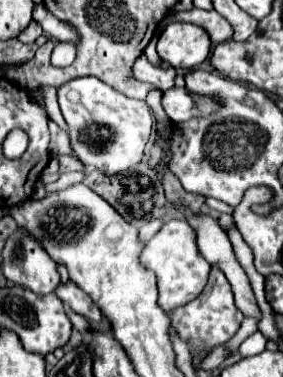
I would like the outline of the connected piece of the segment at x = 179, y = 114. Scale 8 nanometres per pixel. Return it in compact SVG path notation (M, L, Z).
M173 87L163 93L163 109L173 123L183 123L183 121L189 121L191 117L213 113L215 103L199 95L193 95L187 89Z

